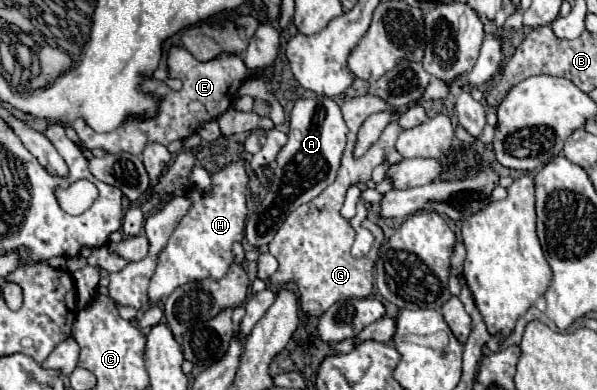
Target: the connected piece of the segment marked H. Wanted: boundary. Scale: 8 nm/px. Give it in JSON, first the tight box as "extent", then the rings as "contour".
{"extent":[150,162,246,302],"contour":[[[242,162],[230,164],[218,170],[212,176],[212,194],[190,190],[188,196],[192,200],[192,208],[176,226],[174,234],[170,236],[168,244],[160,250],[156,260],[156,272],[150,280],[150,302],[162,300],[176,286],[188,284],[192,280],[208,278],[222,278],[228,266],[234,262],[232,244],[240,242],[244,236],[244,220],[246,220],[246,166]]]}

